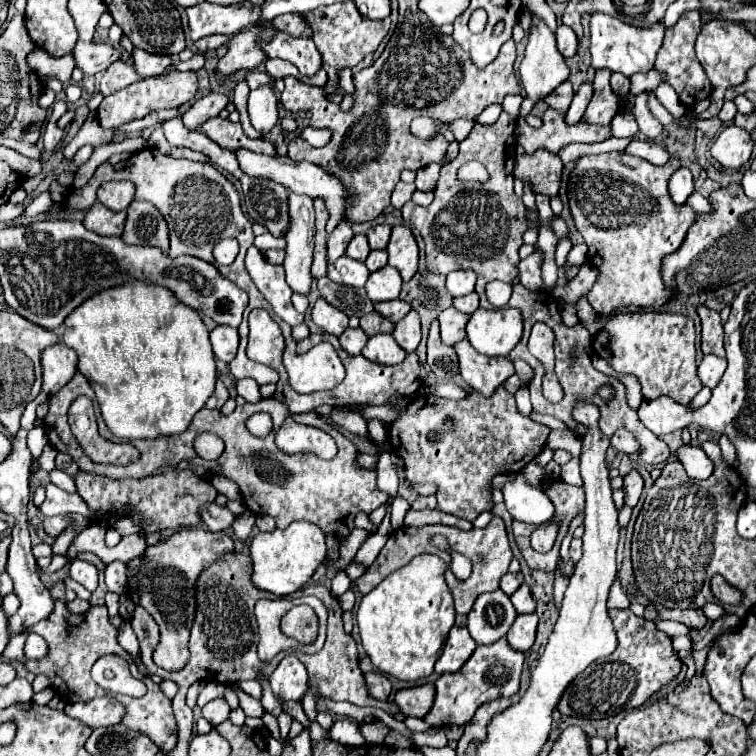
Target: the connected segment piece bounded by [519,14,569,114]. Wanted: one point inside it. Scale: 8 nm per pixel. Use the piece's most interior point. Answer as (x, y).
(542, 69)

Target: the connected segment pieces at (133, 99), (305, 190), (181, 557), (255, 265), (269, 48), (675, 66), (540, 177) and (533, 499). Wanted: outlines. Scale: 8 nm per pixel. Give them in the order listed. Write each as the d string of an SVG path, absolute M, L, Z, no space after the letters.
M171 72L165 78L147 78L143 82L135 82L123 90L117 90L111 96L105 96L97 108L97 120L103 128L117 128L119 124L131 122L135 118L143 118L153 110L161 108L179 108L181 104L193 100L197 92L197 74L195 72Z
M235 152L235 154L237 154L237 160L239 160L243 172L247 172L251 176L261 176L261 178L267 178L267 180L275 180L275 182L283 184L285 188L289 188L295 194L305 194L313 200L317 200L317 198L323 200L325 206L327 206L327 212L329 212L329 222L326 225L327 234L331 234L335 230L335 226L347 218L345 212L351 206L353 192L349 192L339 178L331 176L321 166L311 164L311 162L295 162L289 156L263 156L263 154L255 154L255 152Z
M183 528L155 548L147 548L143 556L129 562L139 568L139 600L159 626L159 644L153 662L169 672L179 672L189 662L189 630L195 618L195 580L207 564L213 564L223 552L233 550L233 540L225 532L209 532L205 528Z
M251 246L247 250L245 266L255 286L261 290L265 300L273 306L273 312L277 316L281 316L289 326L297 326L304 322L304 315L297 312L291 304L293 294L285 282L283 266L267 264L267 260L263 260L263 254L257 250L257 246Z
M275 32L275 36L263 46L267 58L281 58L299 68L301 74L311 76L321 68L321 54L313 44L313 38L293 38L285 32Z
M685 12L679 18L679 22L665 32L663 46L657 52L657 58L653 64L653 68L665 76L665 82L675 88L681 104L687 110L693 110L697 106L697 102L711 96L711 82L709 82L701 62L695 56L695 38L699 34L699 28L701 28L701 14L699 12Z
M537 150L535 154L517 156L515 178L529 182L535 194L545 194L549 198L557 196L561 182L561 158L549 150Z
M521 472L501 486L503 502L515 520L541 526L553 518L553 504L545 492L527 484Z

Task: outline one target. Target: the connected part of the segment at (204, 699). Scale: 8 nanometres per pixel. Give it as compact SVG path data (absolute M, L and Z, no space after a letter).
M209 682L203 690L201 690L201 694L199 694L199 700L197 700L197 706L205 706L207 702L211 702L211 700L215 700L215 698L221 698L223 696L223 684L219 684L219 682Z

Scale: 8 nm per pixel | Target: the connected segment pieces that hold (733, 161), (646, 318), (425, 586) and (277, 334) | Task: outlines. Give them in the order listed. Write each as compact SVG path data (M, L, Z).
M729 124L723 128L723 132L713 142L711 156L723 168L737 170L751 158L751 150L753 150L753 140L749 132L743 132L743 128Z
M615 312L603 326L605 336L593 336L593 352L605 358L615 372L633 374L641 384L645 400L669 396L689 404L703 388L697 376L695 328L683 314L665 312Z
M415 556L415 560L387 576L387 580L383 580L375 590L363 596L357 610L357 624L361 644L379 670L365 674L367 688L373 698L387 700L391 694L391 682L387 676L411 682L427 678L433 672L433 666L443 652L447 634L455 624L453 596L443 578L445 570L447 564L443 564L439 556Z
M251 310L249 314L249 344L247 356L271 368L279 368L283 354L283 336L267 310Z

